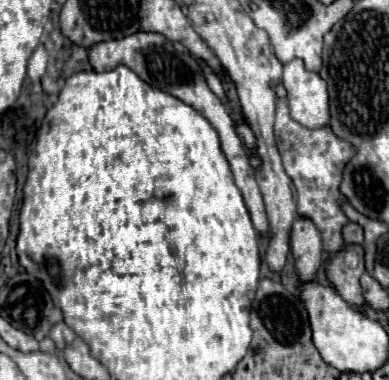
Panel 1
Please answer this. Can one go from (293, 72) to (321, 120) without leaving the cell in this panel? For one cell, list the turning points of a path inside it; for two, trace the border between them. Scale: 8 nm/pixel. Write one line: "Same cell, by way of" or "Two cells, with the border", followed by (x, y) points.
Same cell, by way of (293, 87)

